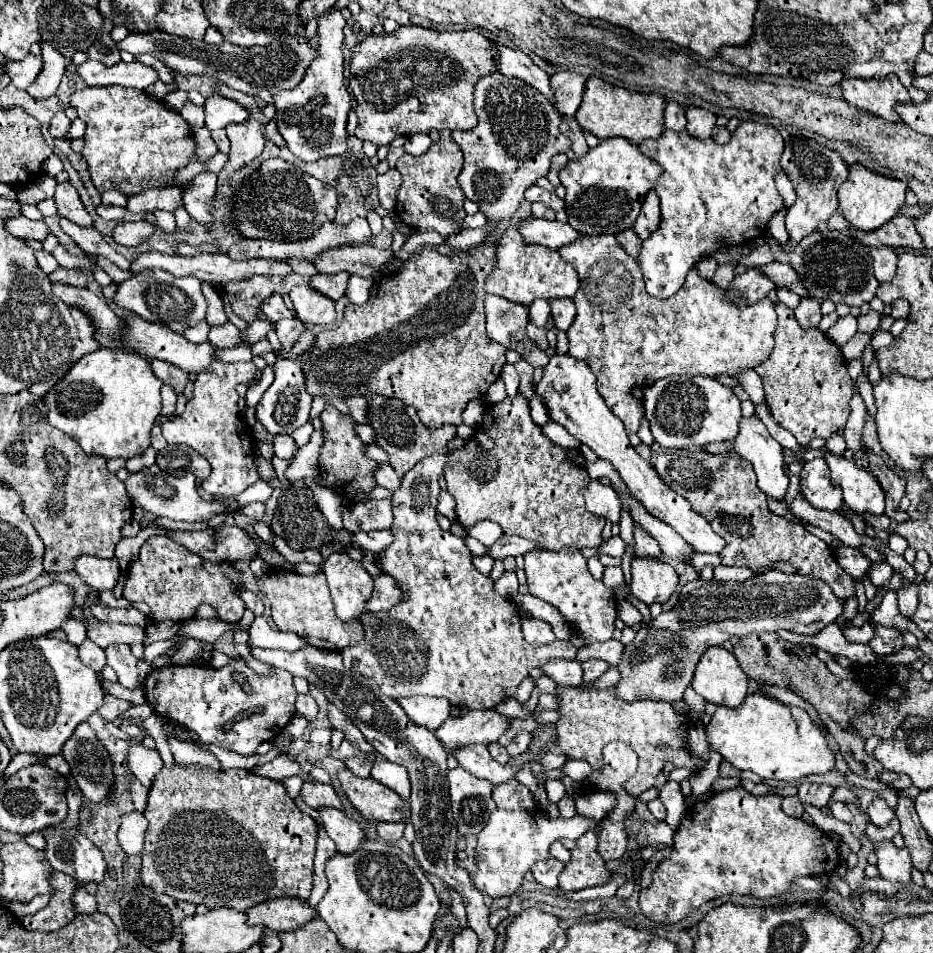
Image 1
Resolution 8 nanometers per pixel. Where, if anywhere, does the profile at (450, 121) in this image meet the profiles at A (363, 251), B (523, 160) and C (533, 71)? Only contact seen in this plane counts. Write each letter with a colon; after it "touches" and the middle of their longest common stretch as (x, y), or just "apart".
A: apart
B: touches (473, 105)
C: touches (495, 55)

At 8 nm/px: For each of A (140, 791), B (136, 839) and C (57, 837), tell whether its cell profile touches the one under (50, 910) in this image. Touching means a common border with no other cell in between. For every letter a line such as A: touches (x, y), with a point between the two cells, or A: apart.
A: apart
B: apart
C: touches (65, 873)

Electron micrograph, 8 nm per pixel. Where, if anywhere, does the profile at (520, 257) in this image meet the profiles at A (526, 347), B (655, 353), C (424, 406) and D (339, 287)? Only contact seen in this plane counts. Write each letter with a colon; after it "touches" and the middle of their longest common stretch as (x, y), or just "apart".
A: touches (508, 299)
B: touches (574, 269)
C: touches (494, 266)
D: apart

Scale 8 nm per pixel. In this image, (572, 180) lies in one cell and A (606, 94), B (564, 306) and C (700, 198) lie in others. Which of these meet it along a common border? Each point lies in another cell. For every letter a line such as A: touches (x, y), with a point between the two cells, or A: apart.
A: touches (620, 137)
B: apart
C: touches (654, 161)

